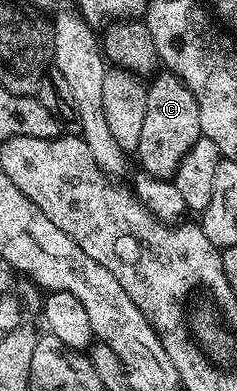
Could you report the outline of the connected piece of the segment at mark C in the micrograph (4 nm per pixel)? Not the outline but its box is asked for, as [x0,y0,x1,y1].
[137,74,201,180]

